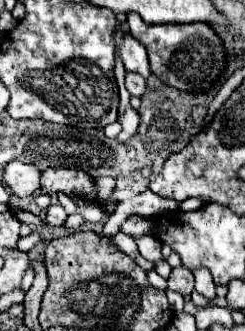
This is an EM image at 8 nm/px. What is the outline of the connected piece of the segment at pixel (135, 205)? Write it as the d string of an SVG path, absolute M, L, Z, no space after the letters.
M146 187L140 195L128 199L128 201L124 201L124 203L118 203L115 212L104 225L102 234L106 237L114 235L114 233L119 231L120 225L131 215L136 215L136 213L146 215L146 217L154 217L154 215L158 215L158 213L176 211L178 207L180 207L178 201L164 199L164 197L156 195L154 191L150 191L150 189Z

